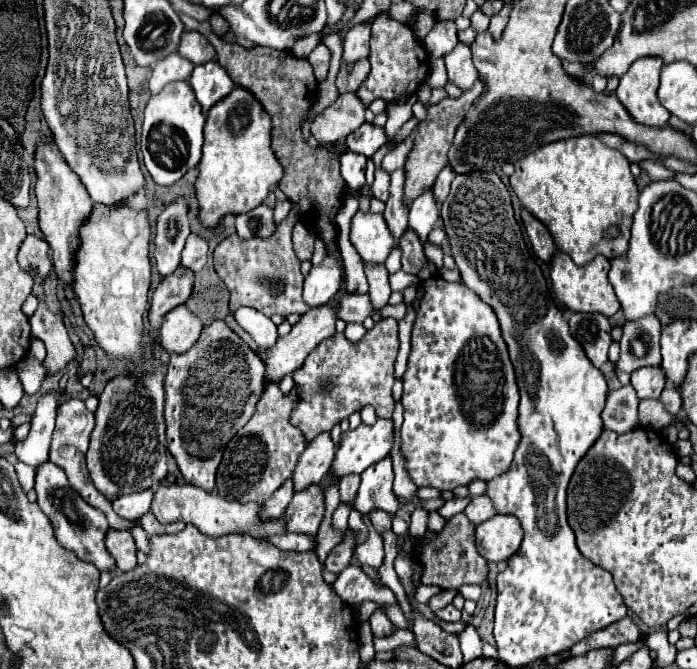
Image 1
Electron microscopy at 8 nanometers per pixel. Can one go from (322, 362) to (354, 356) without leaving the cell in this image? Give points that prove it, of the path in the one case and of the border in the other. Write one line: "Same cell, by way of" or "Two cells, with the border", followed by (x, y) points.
Same cell, by way of (337, 352)

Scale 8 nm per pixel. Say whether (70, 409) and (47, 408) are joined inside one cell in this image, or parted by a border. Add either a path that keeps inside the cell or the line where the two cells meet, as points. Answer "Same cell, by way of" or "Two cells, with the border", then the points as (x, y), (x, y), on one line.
Two cells, with the border (48, 461), (52, 433), (56, 424), (57, 410), (59, 409), (60, 403), (63, 401), (64, 398)

